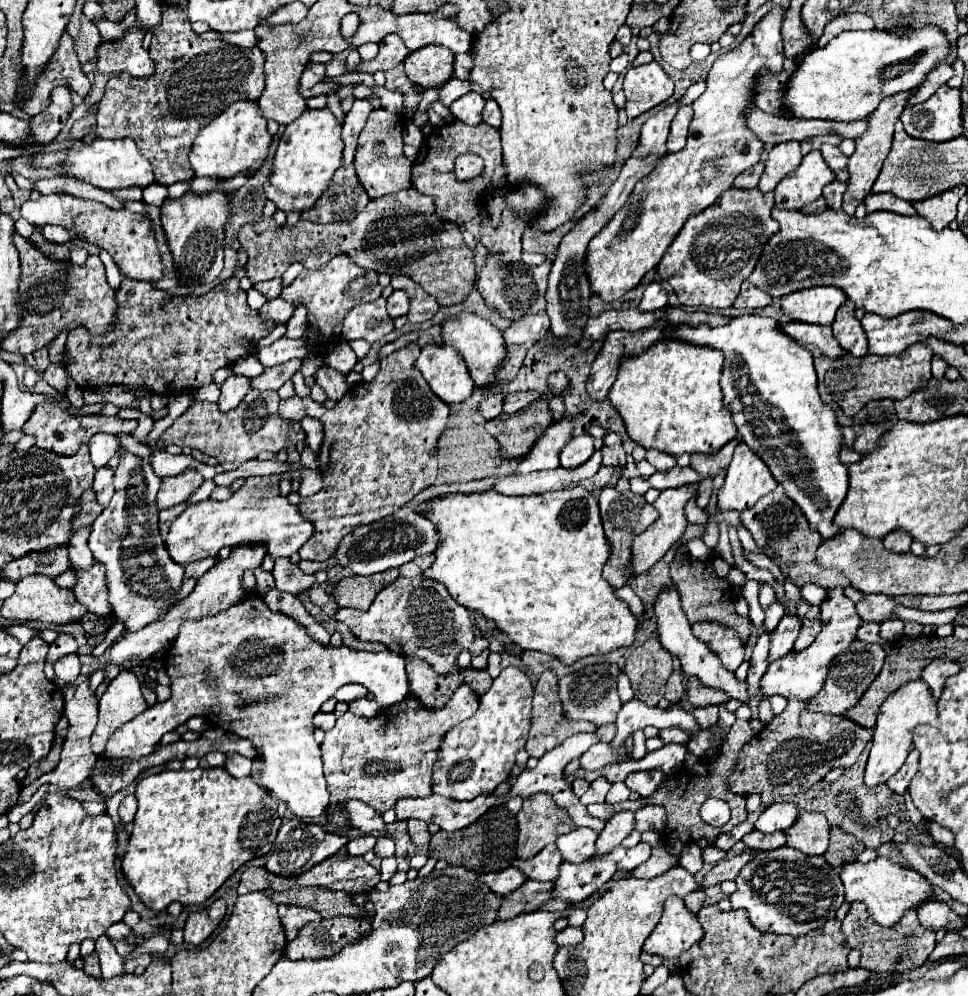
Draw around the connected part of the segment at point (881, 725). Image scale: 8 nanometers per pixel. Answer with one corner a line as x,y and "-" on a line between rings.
913,680
903,684
897,692
893,692
879,710
875,734
871,740
869,760
867,760
865,776
863,776
863,782
867,788
877,788
901,768
901,762
905,762
911,750
911,732
917,724
937,724
937,708
935,708
935,700
929,694
929,688
925,688
923,682

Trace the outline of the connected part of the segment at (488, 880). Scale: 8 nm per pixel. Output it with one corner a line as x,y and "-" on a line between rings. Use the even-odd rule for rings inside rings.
513,866
501,870
501,872
489,872
489,874
479,874
477,876
479,882
483,882
485,886
489,886
491,892
503,896
503,894
509,894
513,890
517,890
527,878

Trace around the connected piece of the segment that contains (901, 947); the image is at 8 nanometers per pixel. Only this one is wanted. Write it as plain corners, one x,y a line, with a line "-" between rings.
855,902
849,908
841,930
843,930
843,936
849,944
849,948
857,948
861,952
861,964
859,966
869,970
869,972
909,972
909,970
927,962
927,958
929,958
929,954
937,942
935,930
925,928
917,920
917,912
907,910
895,926
883,928
877,922
867,918
865,906
861,906
861,902

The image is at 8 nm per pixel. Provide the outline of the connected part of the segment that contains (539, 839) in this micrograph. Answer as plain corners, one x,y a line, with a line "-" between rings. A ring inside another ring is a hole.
545,792
523,800
523,808
517,812
517,822
517,858
521,860
527,860
543,850
543,846
553,844
557,836
575,830
569,814
565,814
565,810
561,810

